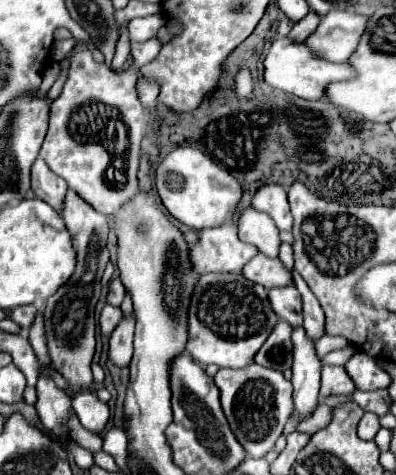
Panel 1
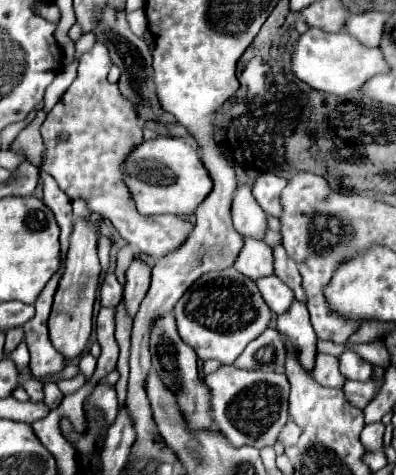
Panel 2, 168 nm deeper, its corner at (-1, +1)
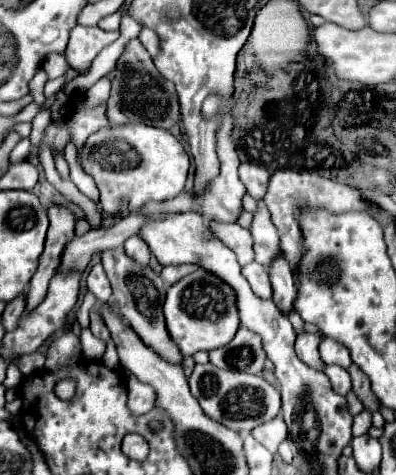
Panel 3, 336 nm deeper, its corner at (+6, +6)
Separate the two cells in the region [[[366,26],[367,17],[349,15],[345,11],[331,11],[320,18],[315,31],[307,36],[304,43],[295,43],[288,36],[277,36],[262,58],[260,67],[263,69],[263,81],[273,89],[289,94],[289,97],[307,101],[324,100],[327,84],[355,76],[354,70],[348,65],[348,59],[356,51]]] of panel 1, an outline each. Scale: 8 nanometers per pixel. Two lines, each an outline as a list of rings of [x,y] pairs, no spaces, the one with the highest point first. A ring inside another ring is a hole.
[[[331,11],[320,18],[320,23],[307,36],[304,45],[312,55],[324,61],[348,62],[351,54],[356,51],[366,26],[367,17],[349,15],[345,11]]]
[[[282,36],[272,40],[272,44],[262,58],[263,81],[273,89],[289,94],[289,97],[307,101],[324,100],[327,84],[347,80],[355,76],[354,70],[344,63],[331,63],[312,55],[304,43],[295,43]]]

